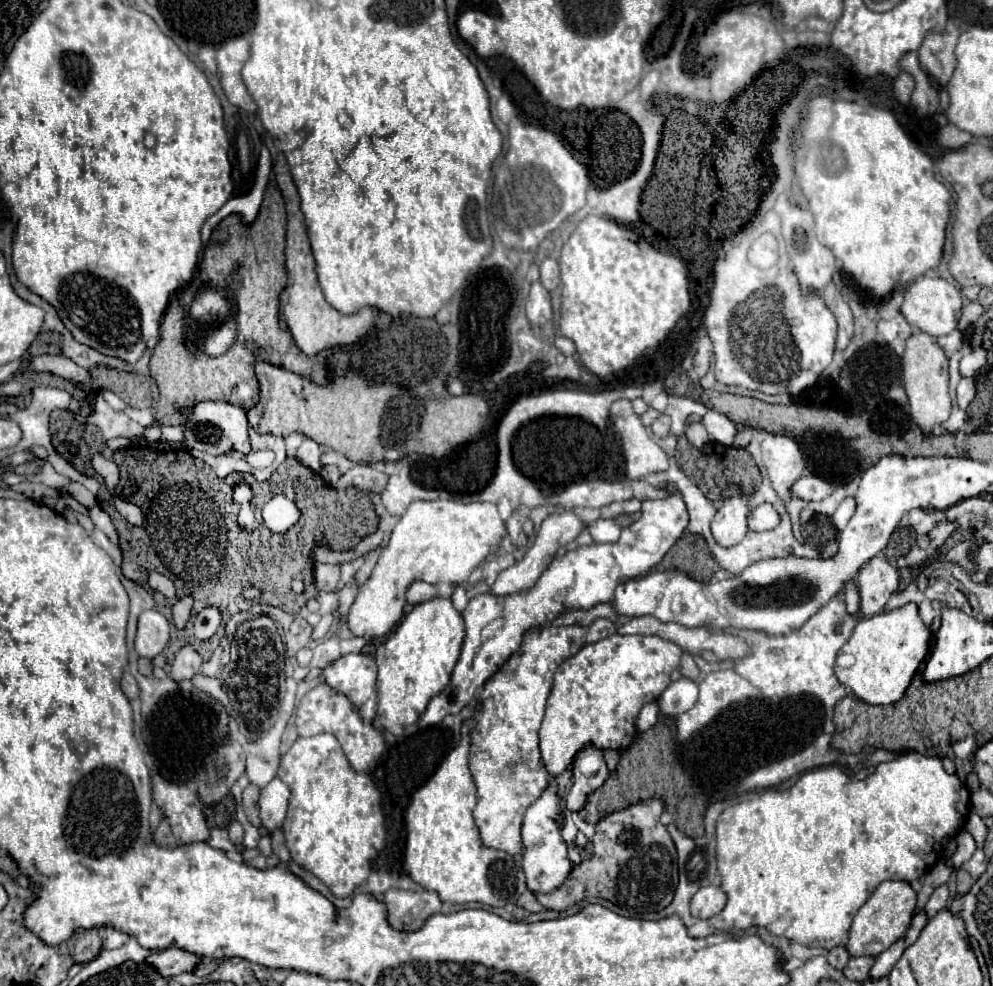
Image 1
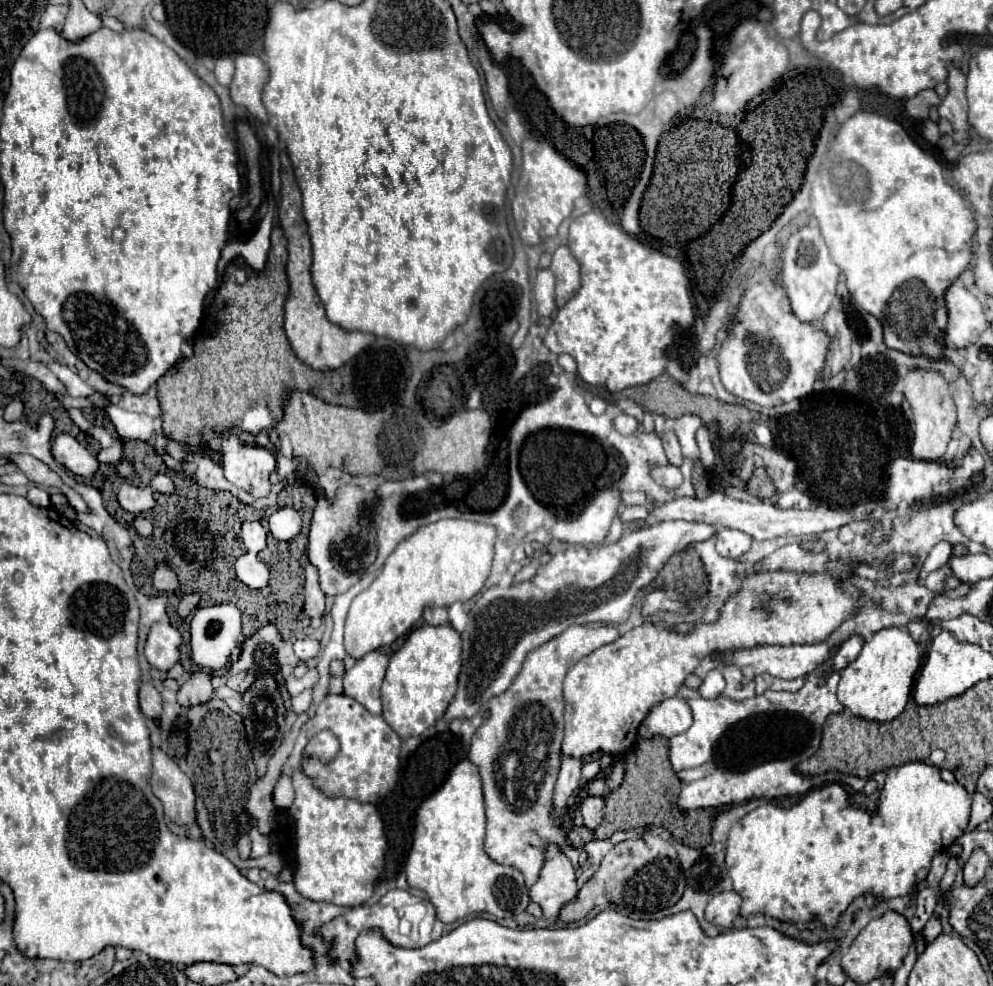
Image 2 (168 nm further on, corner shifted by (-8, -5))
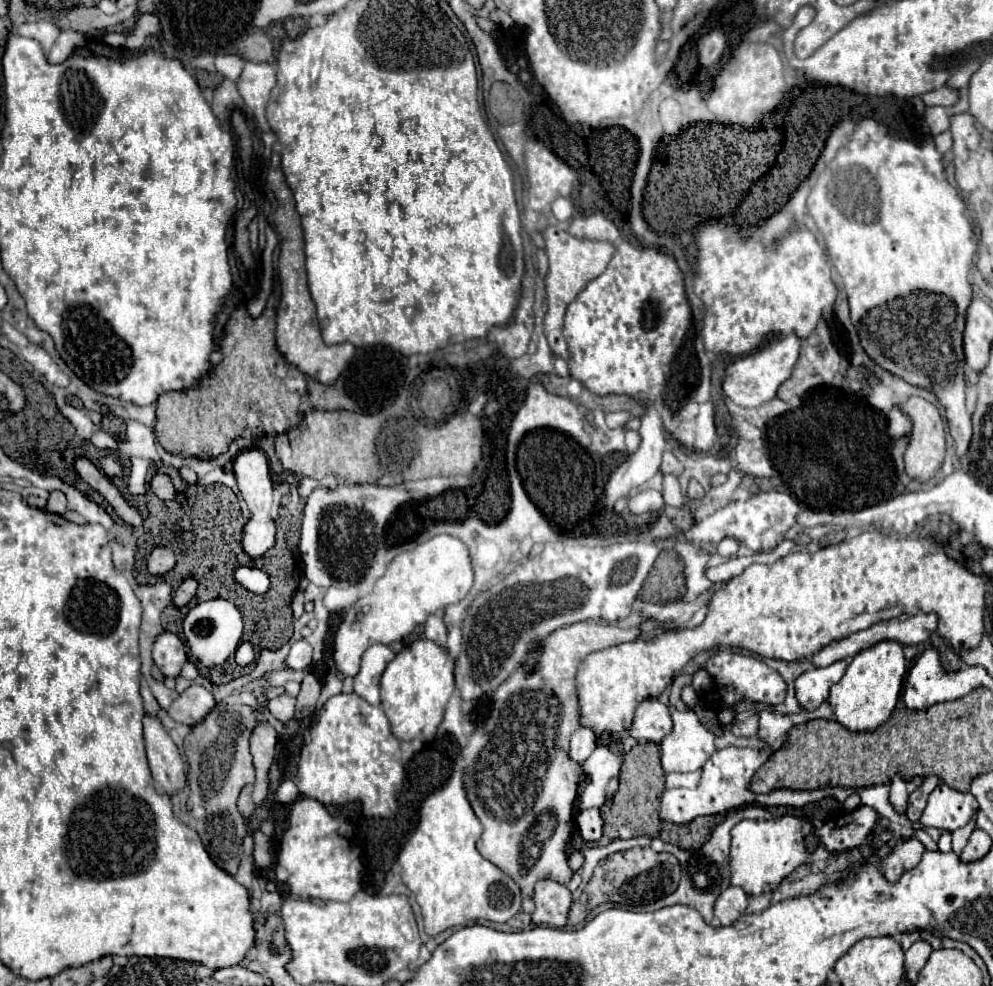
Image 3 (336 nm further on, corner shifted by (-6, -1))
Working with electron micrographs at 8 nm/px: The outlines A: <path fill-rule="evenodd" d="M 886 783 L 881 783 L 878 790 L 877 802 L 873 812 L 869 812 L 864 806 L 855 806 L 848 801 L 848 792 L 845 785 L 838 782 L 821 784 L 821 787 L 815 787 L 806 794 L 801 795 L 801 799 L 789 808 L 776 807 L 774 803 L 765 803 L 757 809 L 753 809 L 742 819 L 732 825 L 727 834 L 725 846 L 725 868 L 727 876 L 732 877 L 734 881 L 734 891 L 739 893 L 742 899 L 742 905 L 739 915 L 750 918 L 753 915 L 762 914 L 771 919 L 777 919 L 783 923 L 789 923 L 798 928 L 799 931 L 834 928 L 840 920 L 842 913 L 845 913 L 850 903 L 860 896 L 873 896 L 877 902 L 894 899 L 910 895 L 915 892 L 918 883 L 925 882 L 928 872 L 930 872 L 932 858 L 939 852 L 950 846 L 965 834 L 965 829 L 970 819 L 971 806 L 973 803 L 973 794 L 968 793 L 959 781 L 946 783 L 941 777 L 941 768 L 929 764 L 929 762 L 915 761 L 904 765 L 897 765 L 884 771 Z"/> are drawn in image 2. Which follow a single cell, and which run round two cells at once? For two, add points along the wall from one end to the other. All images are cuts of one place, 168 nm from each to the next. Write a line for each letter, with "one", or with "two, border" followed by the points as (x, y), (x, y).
A: one

